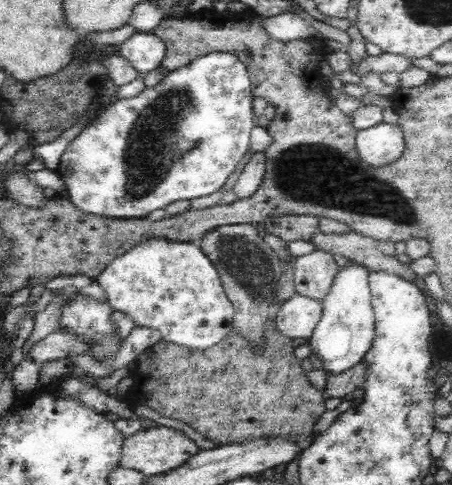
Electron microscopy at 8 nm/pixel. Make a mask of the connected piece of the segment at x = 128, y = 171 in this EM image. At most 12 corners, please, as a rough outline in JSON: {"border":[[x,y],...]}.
{"border":[[214,51],[113,102],[55,173],[90,216],[210,196],[246,156],[248,67]]}

